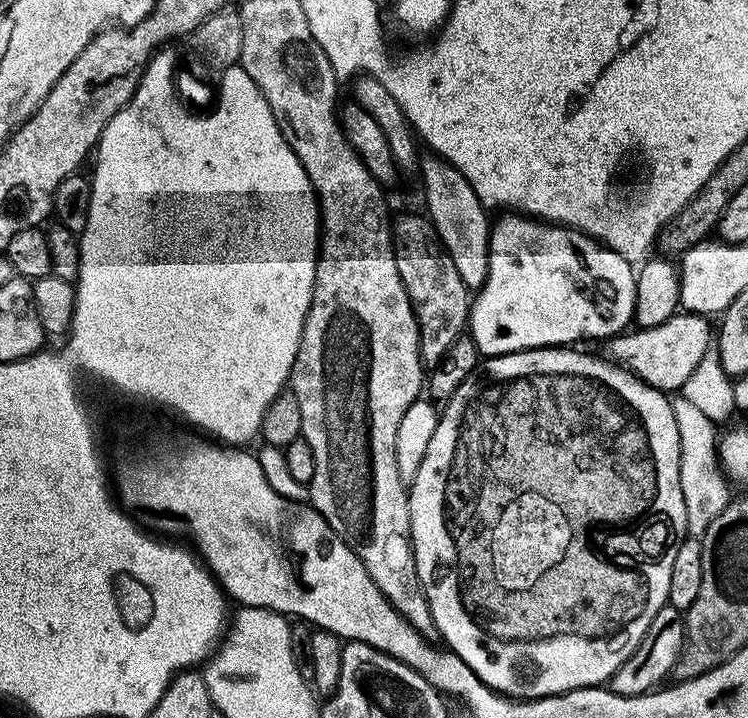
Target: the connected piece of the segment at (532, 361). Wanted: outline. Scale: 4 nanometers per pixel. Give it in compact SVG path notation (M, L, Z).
M553 346L553 347L551 347L551 348L525 348L525 349L524 349L524 351L522 351L522 352L511 352L511 353L510 353L510 354L506 354L506 355L505 355L505 356L489 356L489 357L487 357L487 359L485 359L485 360L484 360L484 361L483 361L483 363L481 363L481 364L480 364L480 365L479 365L479 367L477 367L477 369L476 369L476 371L475 371L475 372L471 372L471 373L470 373L470 375L469 375L469 376L468 376L468 377L467 377L467 378L466 378L466 382L462 382L462 386L458 386L458 390L457 390L457 391L456 391L456 393L455 393L455 394L454 394L454 398L453 398L453 399L452 399L452 400L450 400L450 401L448 401L448 403L447 403L447 404L445 404L445 405L443 405L443 408L442 408L442 411L441 411L441 412L440 412L440 421L439 421L439 422L438 422L438 426L437 426L437 427L436 427L436 429L435 429L435 430L434 430L434 438L430 438L430 446L426 446L426 454L425 454L425 455L424 455L424 457L423 457L423 458L422 458L422 466L418 466L418 470L417 470L417 471L416 471L416 476L415 476L415 477L414 477L414 479L412 479L412 481L410 481L410 487L409 487L409 488L408 488L408 509L409 509L409 510L410 510L410 526L411 526L411 527L412 527L412 553L413 553L413 554L414 554L414 558L415 558L415 559L416 559L416 573L417 573L417 574L418 574L418 578L419 578L419 579L420 579L420 581L421 581L421 582L422 582L422 586L423 586L423 587L424 587L424 593L425 593L425 594L426 594L426 598L427 598L427 599L428 599L428 601L429 601L429 602L430 602L430 612L431 612L431 614L432 614L432 617L433 617L433 618L434 618L434 622L435 622L435 623L436 623L436 630L437 630L437 633L438 633L438 636L439 636L439 639L441 639L441 638L442 638L442 639L444 639L444 640L445 640L445 641L444 641L444 640L441 640L441 641L443 641L443 643L444 643L444 644L445 644L445 645L447 645L447 647L448 647L448 648L449 648L449 649L451 649L451 651L453 651L453 652L455 652L455 653L456 653L456 655L457 655L457 656L460 656L460 657L461 657L461 658L462 658L462 662L466 662L466 666L470 666L470 670L474 670L474 674L478 674L478 678L479 678L479 679L480 679L480 680L481 680L481 681L482 681L482 683L483 683L483 684L485 684L485 685L486 685L486 686L490 686L490 687L491 687L491 688L492 688L492 689L494 689L494 691L496 691L496 692L500 692L500 693L501 693L501 694L502 694L502 695L504 695L504 696L510 696L510 697L513 697L513 698L523 698L523 699L525 699L525 700L533 700L533 699L534 699L534 698L538 698L538 697L539 697L539 696L549 696L549 695L550 695L550 694L558 694L558 693L559 693L559 692L569 692L569 691L570 691L570 690L574 690L574 689L575 689L575 688L594 688L594 687L597 687L597 686L604 686L604 685L607 685L607 684L608 684L608 683L609 683L609 681L611 681L611 679L612 679L612 675L613 675L613 674L615 674L615 672L617 672L617 671L618 671L618 670L619 670L619 669L620 669L620 668L621 668L621 666L623 666L623 665L624 665L624 663L626 663L626 661L628 661L628 656L629 656L629 655L630 655L630 654L631 654L631 653L632 653L632 652L633 652L633 651L634 651L634 650L635 650L635 648L636 648L636 647L637 647L637 646L638 646L638 645L639 645L639 644L640 644L640 643L641 643L641 642L642 642L642 638L643 638L643 637L644 637L644 635L645 635L645 634L646 634L646 630L647 630L647 629L648 629L648 627L649 627L649 626L650 626L650 622L654 622L654 614L658 614L658 610L662 610L662 609L663 609L663 608L664 608L664 606L665 606L665 604L667 604L667 603L668 603L668 591L669 591L669 590L670 590L670 566L674 566L674 554L675 554L675 553L676 553L676 551L677 551L677 550L678 550L678 546L679 546L679 545L680 545L680 541L681 541L681 540L683 540L683 539L685 539L685 537L687 537L687 536L688 536L688 535L689 535L689 532L690 532L690 521L689 521L689 519L688 519L688 511L687 511L687 510L686 510L686 502L685 502L685 501L684 501L684 499L683 499L683 498L682 498L682 482L681 482L681 481L680 481L680 435L679 435L679 434L678 434L678 422L674 422L674 410L673 410L673 409L672 409L672 401L671 401L671 399L669 399L669 397L668 397L668 396L667 396L667 395L665 395L665 393L662 393L662 392L660 392L660 391L658 391L658 390L657 390L657 388L651 388L651 386L649 386L649 384L647 384L647 383L646 383L646 382L642 382L642 381L641 381L641 380L640 380L640 379L639 379L639 378L637 378L637 376L635 376L635 375L634 375L634 374L633 374L633 373L632 373L632 372L629 372L629 371L628 371L628 369L627 369L627 368L622 368L622 367L620 367L620 365L618 365L618 364L614 364L614 363L612 363L612 361L611 361L611 360L609 360L609 359L607 359L607 358L605 358L605 357L604 357L604 356L603 356L603 355L600 355L600 354L597 354L597 356L591 356L591 354L590 354L590 353L588 353L588 352L575 352L575 351L576 351L576 350L577 350L577 349L576 349L576 348L575 348L575 347L572 347L572 346Z

